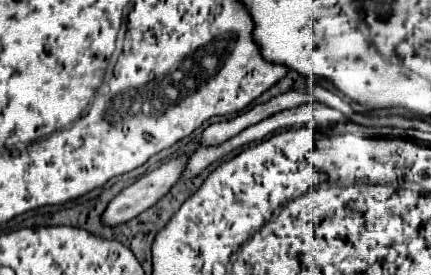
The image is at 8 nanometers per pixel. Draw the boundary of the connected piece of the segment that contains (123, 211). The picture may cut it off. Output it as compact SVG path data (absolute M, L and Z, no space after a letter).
M174 157L162 167L154 169L152 173L140 177L136 183L130 187L122 189L106 207L102 213L100 221L106 227L116 227L122 223L128 223L130 219L138 217L146 209L150 209L160 197L164 197L172 185L176 185L182 167L186 159L184 157Z

